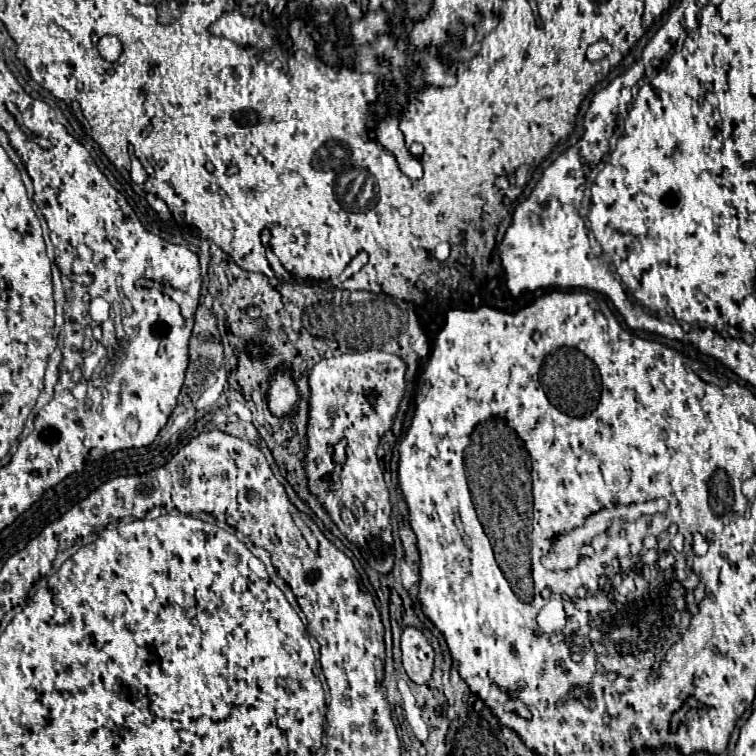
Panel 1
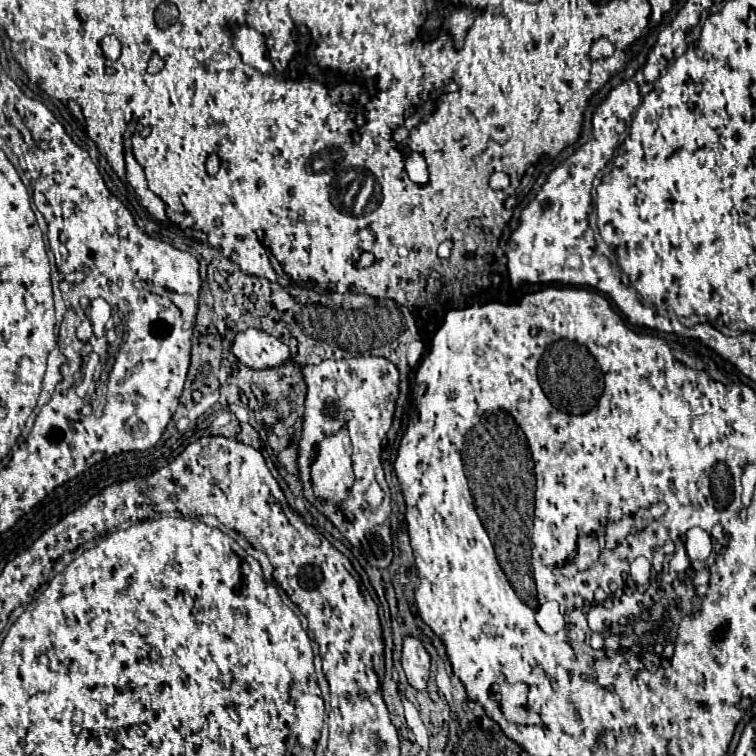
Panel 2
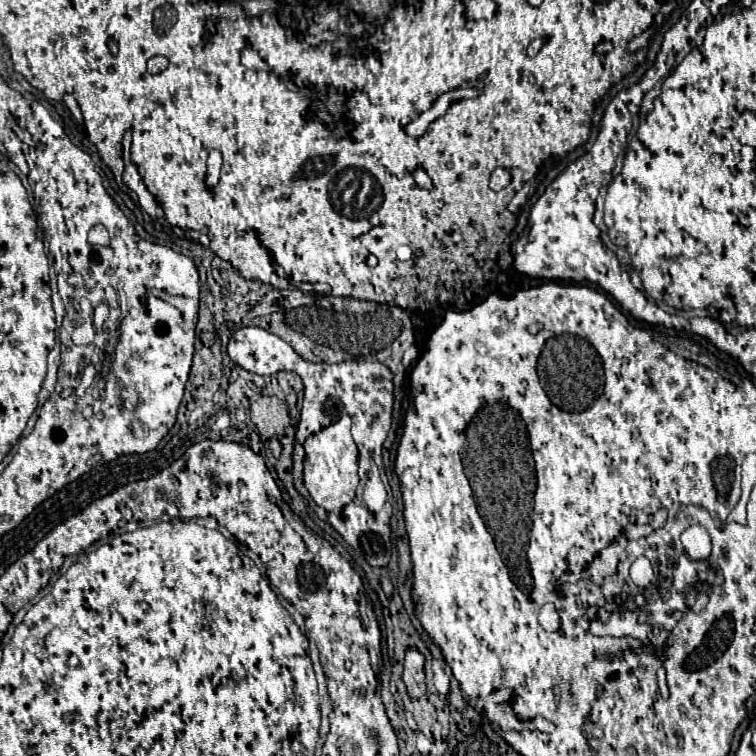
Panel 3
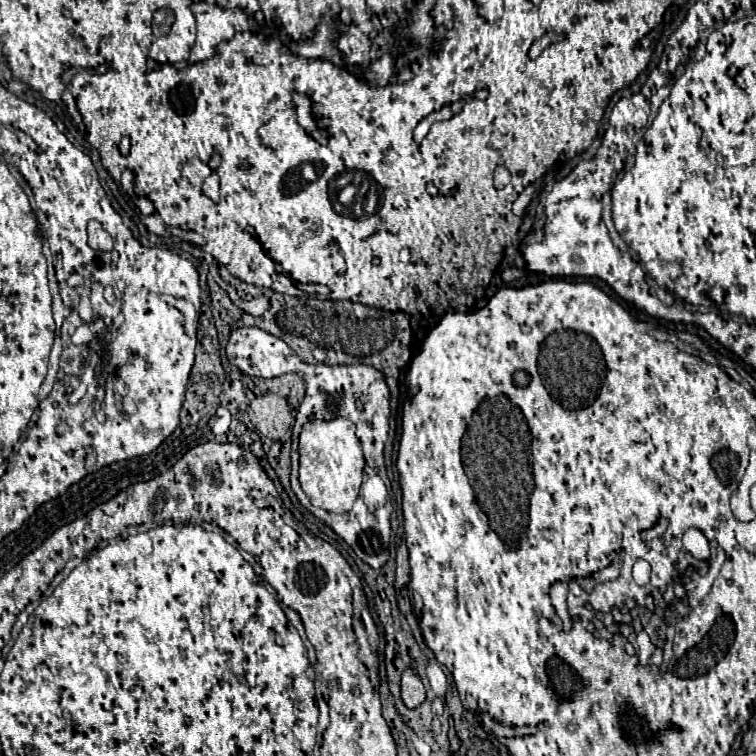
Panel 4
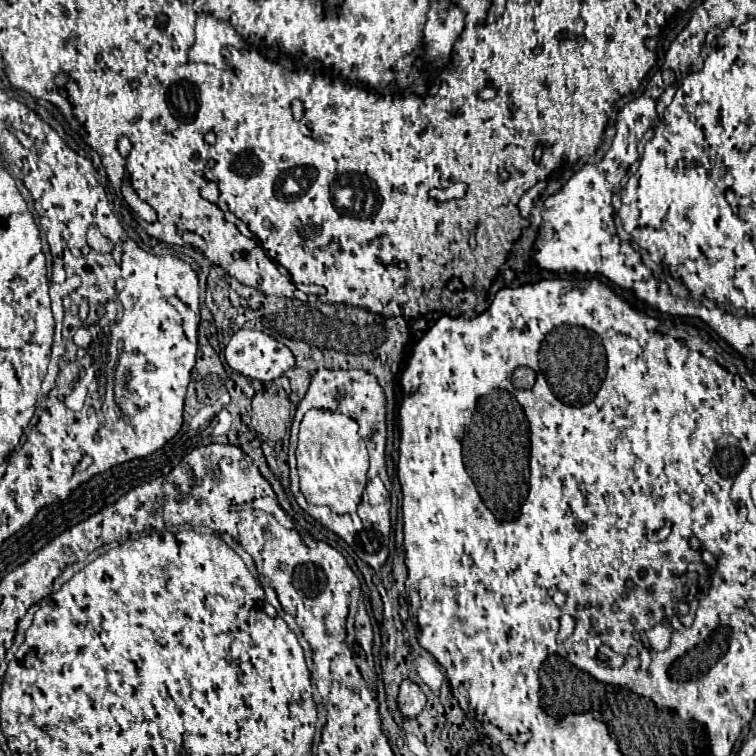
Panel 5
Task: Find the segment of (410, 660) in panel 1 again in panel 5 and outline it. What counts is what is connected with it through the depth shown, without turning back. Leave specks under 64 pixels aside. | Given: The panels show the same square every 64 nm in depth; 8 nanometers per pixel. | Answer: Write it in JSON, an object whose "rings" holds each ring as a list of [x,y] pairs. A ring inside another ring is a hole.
{"rings":[[[404,680],[400,684],[400,694],[398,694],[398,708],[402,716],[408,720],[416,718],[422,712],[424,704],[426,704],[426,696],[422,694],[420,686],[410,680]]]}

